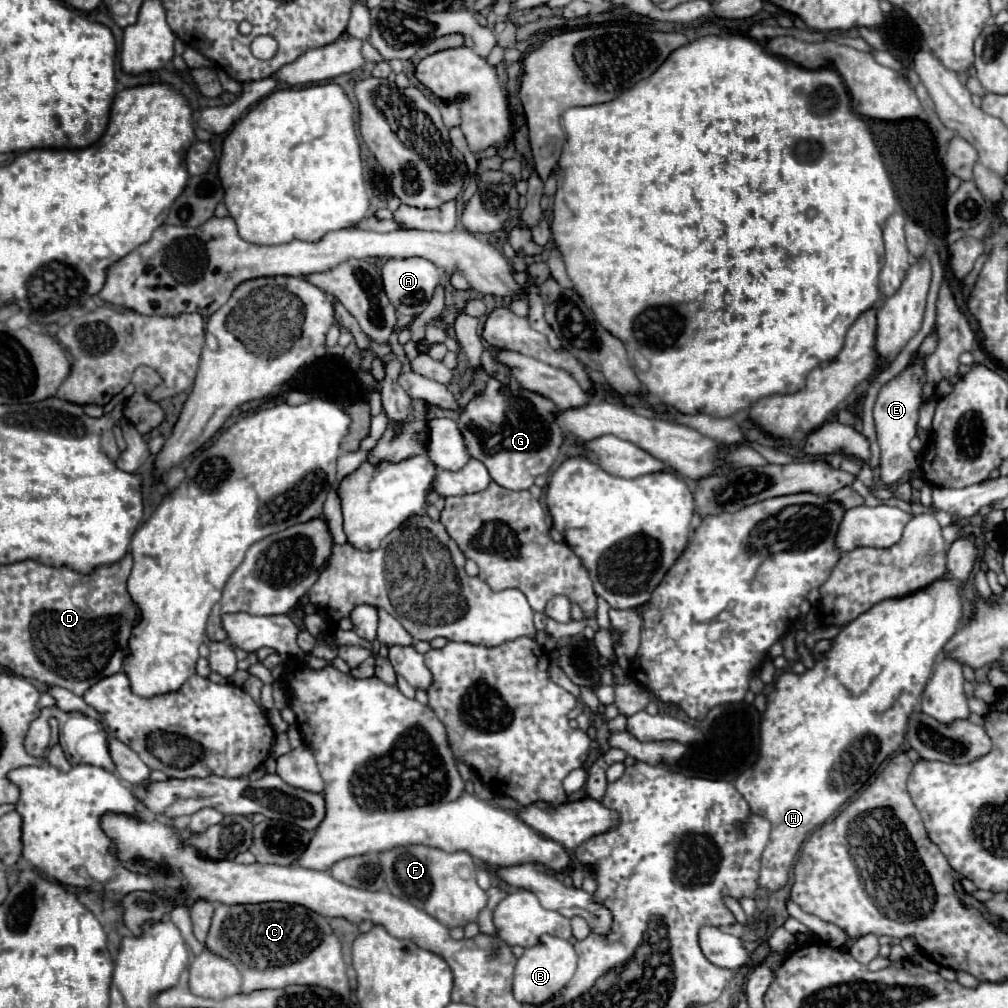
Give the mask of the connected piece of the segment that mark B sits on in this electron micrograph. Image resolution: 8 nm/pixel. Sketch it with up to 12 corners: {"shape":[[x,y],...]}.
{"shape":[[546,936],[516,962],[514,998],[544,1004],[576,972],[568,940]]}

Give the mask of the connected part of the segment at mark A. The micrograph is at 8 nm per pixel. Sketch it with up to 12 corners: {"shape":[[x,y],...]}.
{"shape":[[426,258],[382,266],[398,314],[424,312],[442,270]]}

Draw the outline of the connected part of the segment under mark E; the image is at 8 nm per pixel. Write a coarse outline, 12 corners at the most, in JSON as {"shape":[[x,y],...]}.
{"shape":[[916,360],[882,386],[874,404],[880,480],[918,468],[910,448],[922,406]]}

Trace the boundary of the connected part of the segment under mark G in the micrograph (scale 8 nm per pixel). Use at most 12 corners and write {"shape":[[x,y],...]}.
{"shape":[[490,378],[458,426],[494,482],[528,490],[566,432],[538,392]]}

